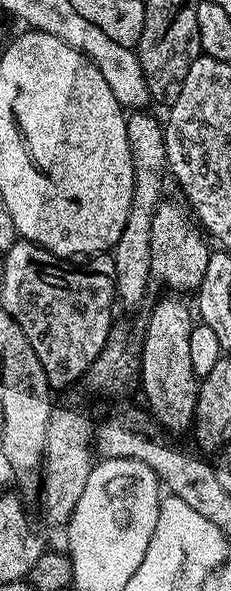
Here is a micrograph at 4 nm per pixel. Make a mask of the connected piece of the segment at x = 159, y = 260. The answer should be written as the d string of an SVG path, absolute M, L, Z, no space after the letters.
M164 198L153 213L153 221L150 222L151 275L156 280L160 279L173 293L192 294L200 287L206 275L206 262L210 262L210 244L200 224L190 215L189 209L181 204Z

